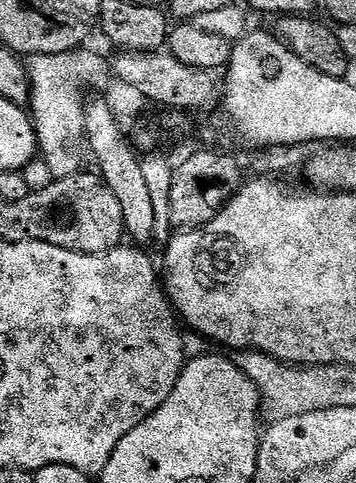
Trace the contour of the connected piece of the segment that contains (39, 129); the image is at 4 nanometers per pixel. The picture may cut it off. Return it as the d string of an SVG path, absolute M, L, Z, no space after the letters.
M78 50L76 52L68 52L67 54L39 54L38 56L28 57L27 60L29 70L29 103L27 105L27 111L33 121L33 131L37 133L37 146L40 159L45 161L53 178L73 176L75 173L82 171L83 168L83 164L81 164L81 148L83 152L83 141L85 140L85 105L87 103L85 91L87 91L88 88L99 87L105 80L105 72L107 76L107 60L104 60L99 53L89 51L90 50Z

